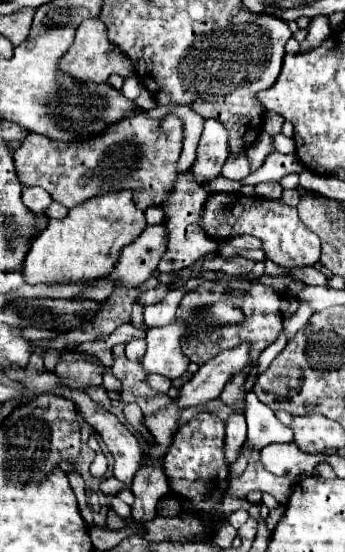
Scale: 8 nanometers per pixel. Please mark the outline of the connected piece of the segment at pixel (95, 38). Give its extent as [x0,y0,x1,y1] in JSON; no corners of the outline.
[61,17,133,83]

